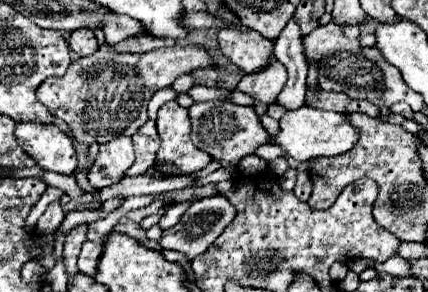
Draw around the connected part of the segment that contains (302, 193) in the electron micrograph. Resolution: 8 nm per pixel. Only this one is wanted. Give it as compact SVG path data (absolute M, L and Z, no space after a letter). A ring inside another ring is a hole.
M299 171L297 175L297 185L295 185L295 195L301 199L301 201L307 201L311 197L311 177L309 173L305 171Z

